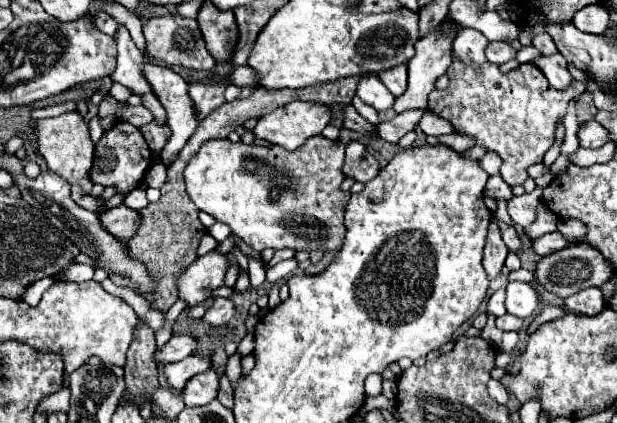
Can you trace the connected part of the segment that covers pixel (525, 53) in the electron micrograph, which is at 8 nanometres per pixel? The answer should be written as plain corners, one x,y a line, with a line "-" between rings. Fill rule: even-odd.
530,45
523,46
519,51
517,51
515,59
519,64
523,64
539,56
541,56
541,52
533,45

